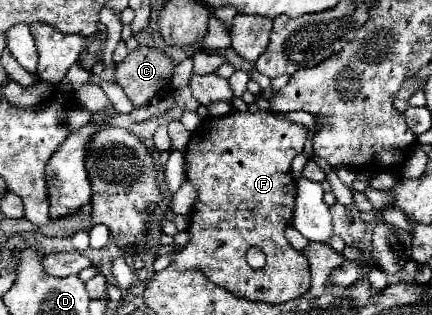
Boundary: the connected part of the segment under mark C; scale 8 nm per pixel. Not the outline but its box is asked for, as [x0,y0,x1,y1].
[115,46,177,108]

